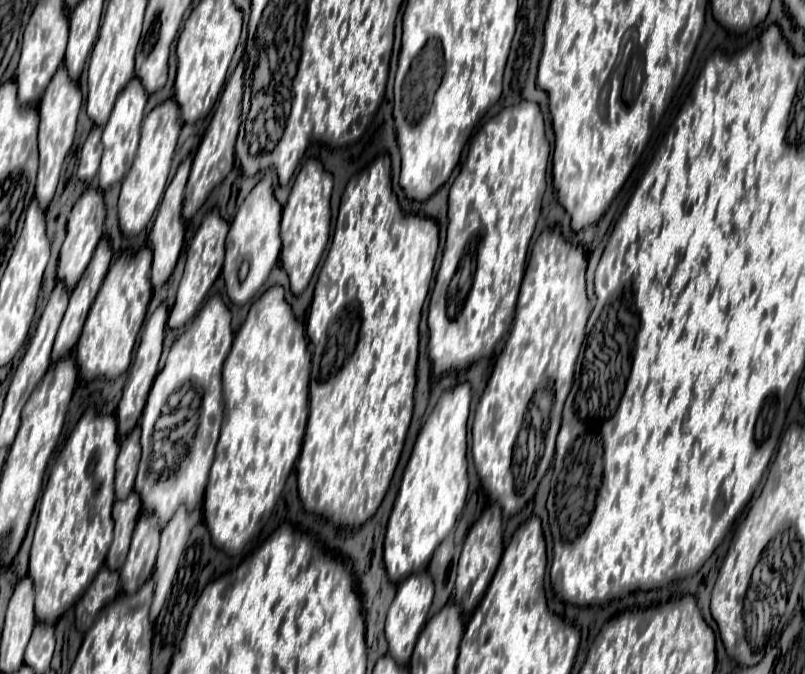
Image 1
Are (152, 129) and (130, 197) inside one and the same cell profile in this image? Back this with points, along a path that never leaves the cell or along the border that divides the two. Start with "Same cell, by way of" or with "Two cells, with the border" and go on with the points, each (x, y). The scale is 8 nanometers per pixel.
Same cell, by way of (146, 155), (137, 192)

